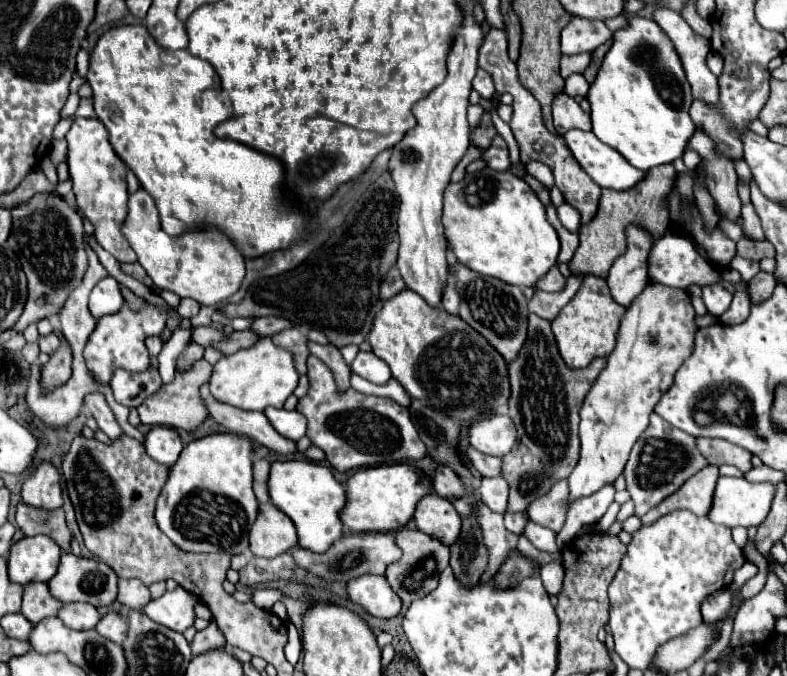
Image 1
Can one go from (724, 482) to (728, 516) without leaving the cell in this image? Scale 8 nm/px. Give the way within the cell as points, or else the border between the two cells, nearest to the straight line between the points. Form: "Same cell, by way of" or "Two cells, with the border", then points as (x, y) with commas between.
Same cell, by way of (727, 499)

